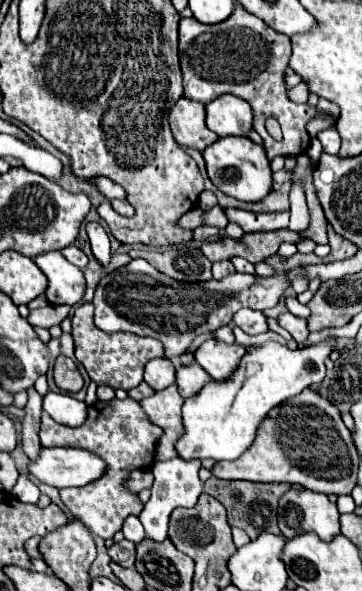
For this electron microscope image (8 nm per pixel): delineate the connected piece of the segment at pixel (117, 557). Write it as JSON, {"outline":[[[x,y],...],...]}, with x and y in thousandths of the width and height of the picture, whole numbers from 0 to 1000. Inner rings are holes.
{"outline":[[[337,914],[337,917],[315,917],[304,927],[298,927],[298,937],[315,951],[326,951],[331,958],[343,961],[359,961],[370,958],[370,917],[359,914]]]}

